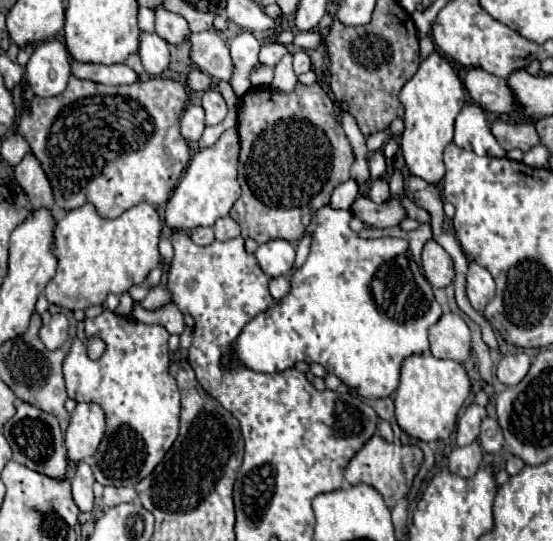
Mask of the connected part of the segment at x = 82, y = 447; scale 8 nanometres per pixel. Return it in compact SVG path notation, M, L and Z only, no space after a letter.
M78 404L66 430L66 448L72 462L92 456L104 438L106 414L98 404Z

